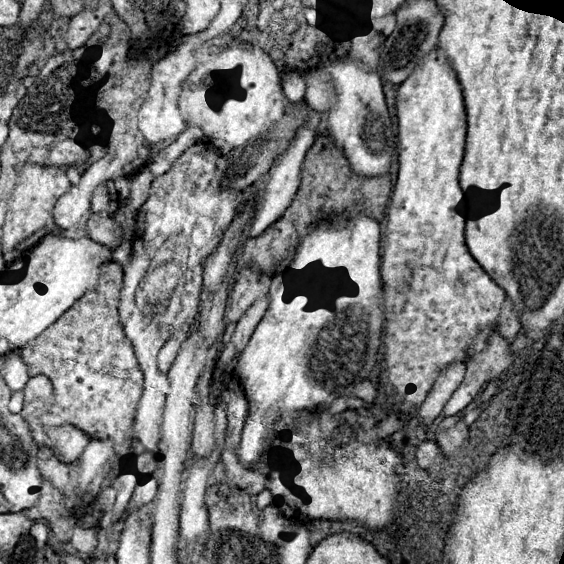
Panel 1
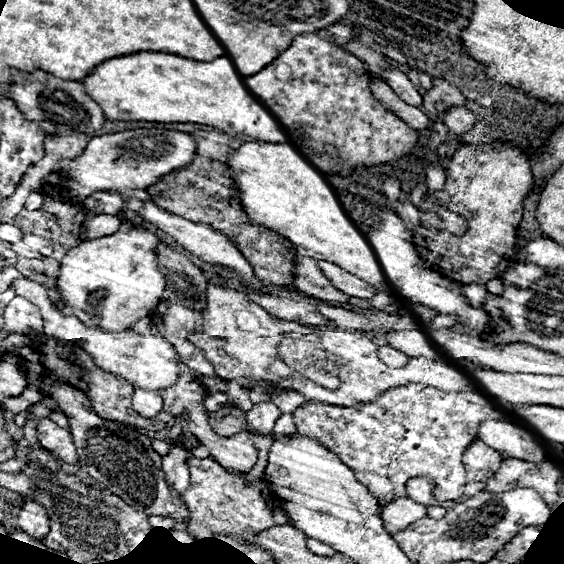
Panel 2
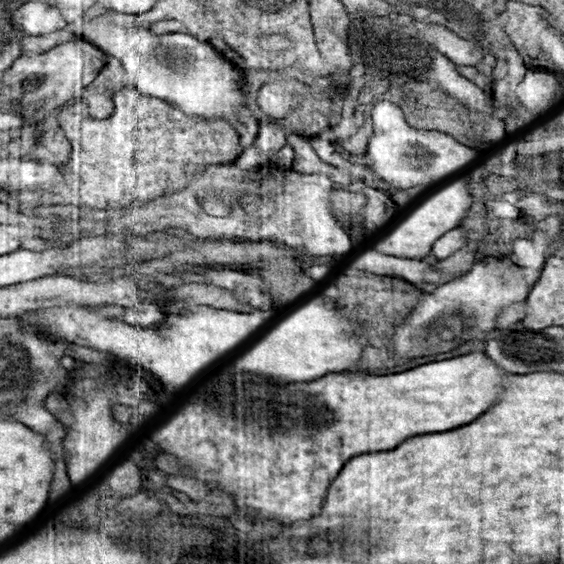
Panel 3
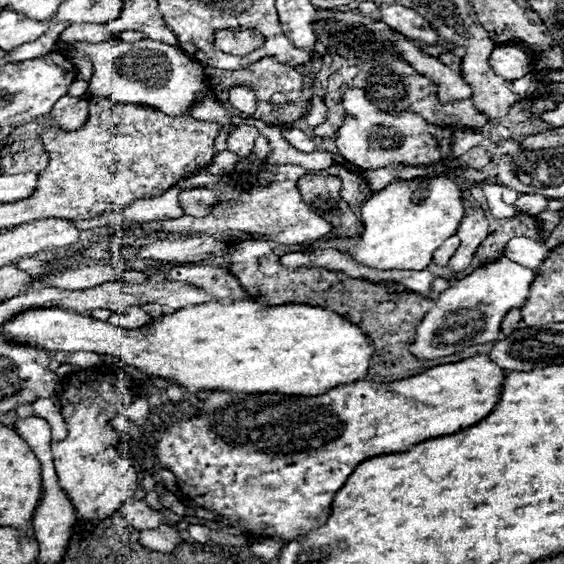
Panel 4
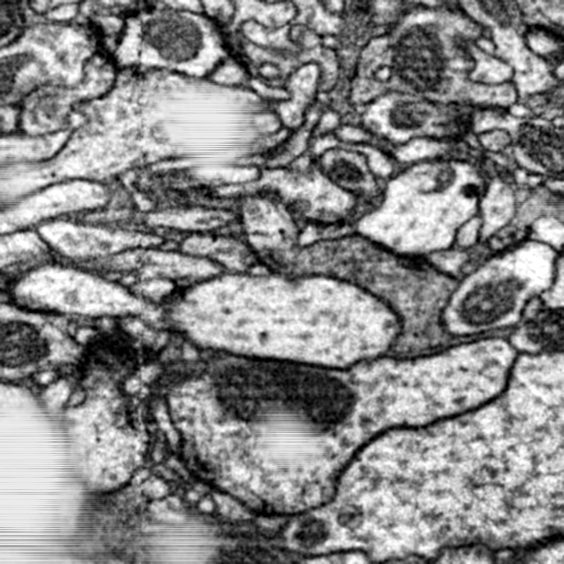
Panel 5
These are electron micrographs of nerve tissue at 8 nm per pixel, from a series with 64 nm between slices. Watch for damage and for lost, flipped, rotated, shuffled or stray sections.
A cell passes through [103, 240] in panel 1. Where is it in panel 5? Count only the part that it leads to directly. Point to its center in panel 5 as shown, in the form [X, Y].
[267, 124]

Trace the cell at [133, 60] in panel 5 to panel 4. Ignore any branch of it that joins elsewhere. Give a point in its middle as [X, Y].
[166, 78]

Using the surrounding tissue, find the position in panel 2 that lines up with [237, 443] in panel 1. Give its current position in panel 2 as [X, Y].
[437, 312]

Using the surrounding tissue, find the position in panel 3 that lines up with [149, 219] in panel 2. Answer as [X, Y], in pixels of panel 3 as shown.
[405, 264]

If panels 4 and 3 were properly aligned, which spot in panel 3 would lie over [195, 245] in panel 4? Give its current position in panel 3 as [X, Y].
[213, 246]

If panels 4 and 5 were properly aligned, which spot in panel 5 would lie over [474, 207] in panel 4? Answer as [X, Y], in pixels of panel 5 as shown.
[499, 187]

